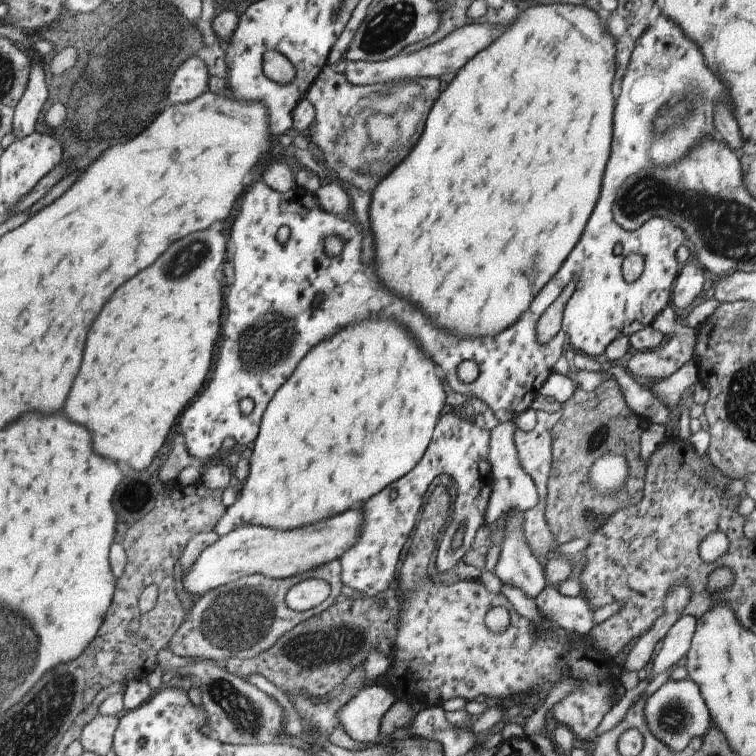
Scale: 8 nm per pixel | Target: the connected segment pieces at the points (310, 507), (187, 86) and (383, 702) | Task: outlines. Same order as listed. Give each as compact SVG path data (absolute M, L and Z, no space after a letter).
M376 318L376 320L362 320L356 324L350 324L336 332L334 336L322 340L314 350L306 354L298 363L294 374L288 378L272 397L262 416L258 436L254 440L254 448L249 460L249 474L245 484L239 488L238 500L227 507L226 512L214 527L216 534L228 534L228 532L241 526L261 526L273 529L292 530L308 526L321 520L336 516L348 509L356 509L374 494L386 488L392 482L402 478L410 472L424 456L425 450L430 444L434 428L440 420L440 414L446 406L446 394L444 393L442 378L436 374L436 364L424 354L416 338L406 330L400 322L388 318Z
M196 54L191 56L171 78L168 86L168 98L172 104L190 102L206 92L211 80L206 63Z
M376 681L372 686L364 686L354 695L338 712L338 722L352 740L361 744L377 744L382 718L390 706L398 700L398 694L394 692L392 686Z

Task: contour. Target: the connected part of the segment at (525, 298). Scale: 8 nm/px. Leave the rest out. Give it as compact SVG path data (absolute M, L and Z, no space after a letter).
M532 4L528 10L524 10L513 23L507 25L501 33L496 35L494 42L478 52L474 58L471 58L460 70L456 71L456 76L446 86L445 90L440 93L440 96L436 99L436 102L432 105L430 112L426 118L426 128L418 140L418 144L414 146L414 150L406 156L406 160L400 164L400 166L394 166L384 178L382 178L374 190L372 190L372 204L370 204L370 222L372 222L372 230L374 230L374 236L376 236L376 268L378 268L378 274L380 278L384 280L384 284L394 290L396 294L400 296L406 296L408 300L412 302L418 302L420 310L424 314L428 314L432 320L432 324L440 326L438 330L444 330L450 332L450 334L456 334L458 338L486 338L500 334L504 332L506 328L510 328L518 319L530 308L534 298L538 296L538 293L550 279L558 272L558 269L564 264L566 258L572 249L578 244L582 232L598 202L600 196L600 188L602 186L602 176L604 176L604 170L606 170L606 162L610 158L610 148L612 148L612 116L614 116L614 106L616 106L616 98L612 94L612 82L614 82L614 72L616 72L616 46L614 46L614 38L606 32L606 29L600 24L598 19L598 13L592 8L586 5L573 5L573 4L554 4L554 5L534 5Z

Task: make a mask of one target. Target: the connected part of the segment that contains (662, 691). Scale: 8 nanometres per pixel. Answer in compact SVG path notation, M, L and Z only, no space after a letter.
M683 676L680 680L671 678L668 682L664 682L660 689L646 700L644 720L648 730L654 734L654 738L658 738L674 752L682 752L693 738L706 736L713 724L698 684L687 676Z

